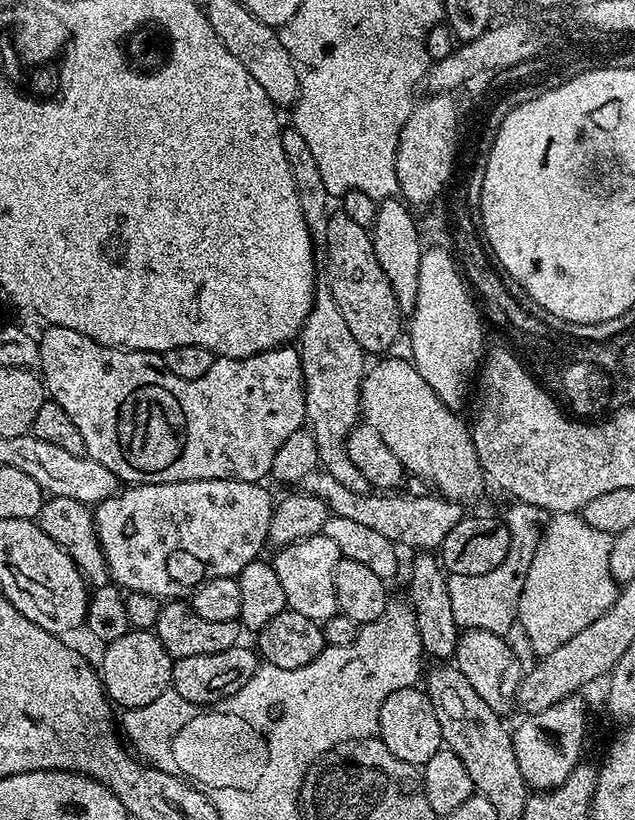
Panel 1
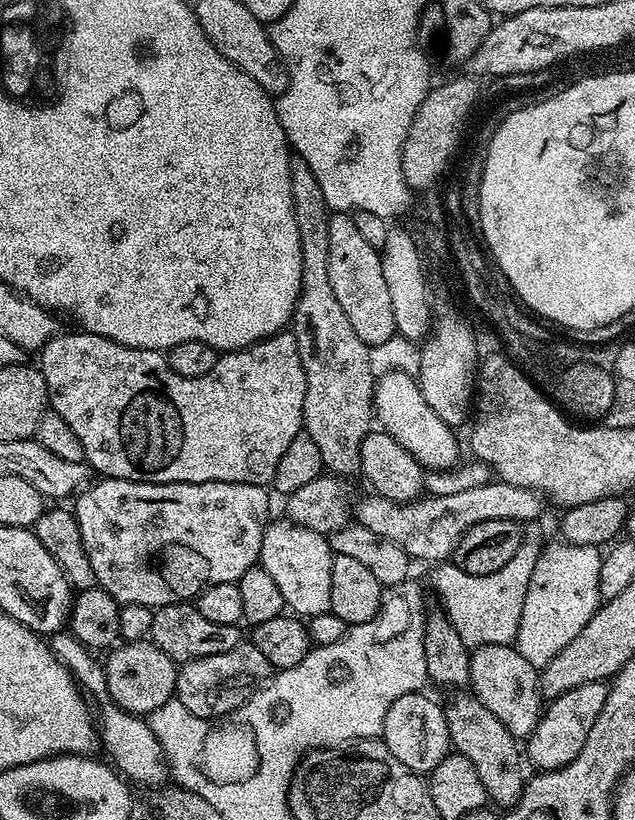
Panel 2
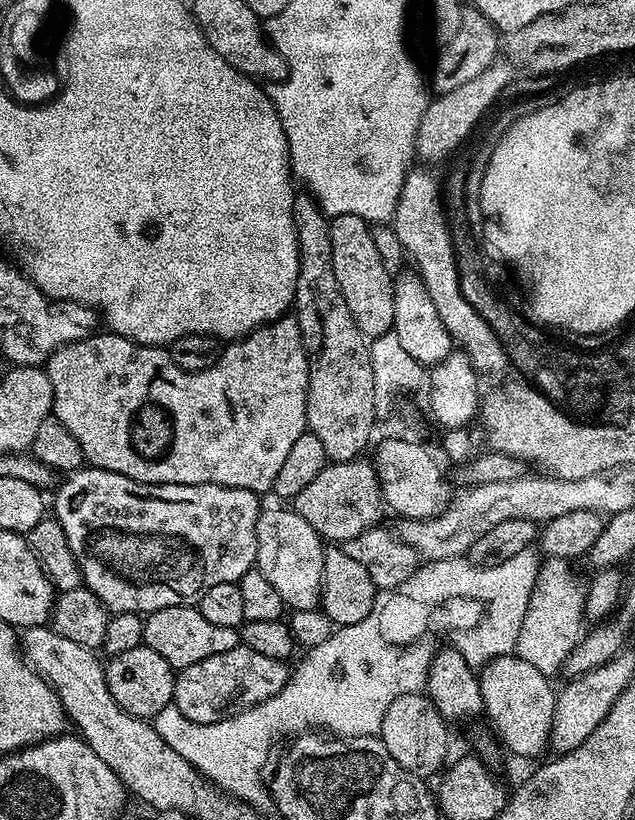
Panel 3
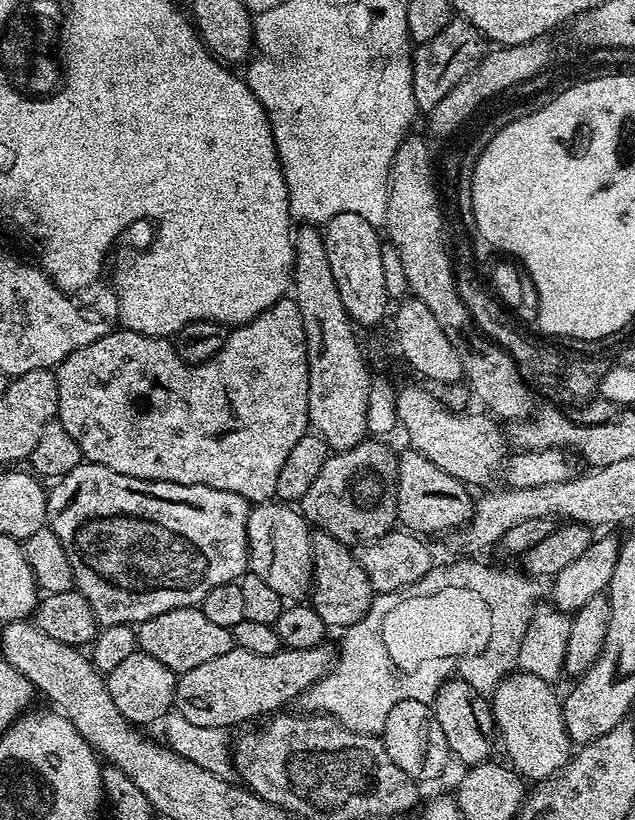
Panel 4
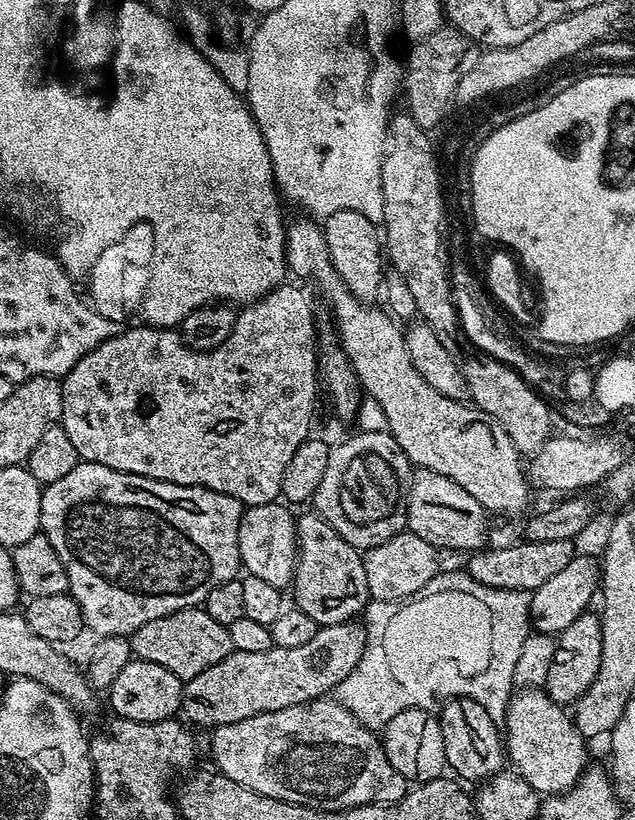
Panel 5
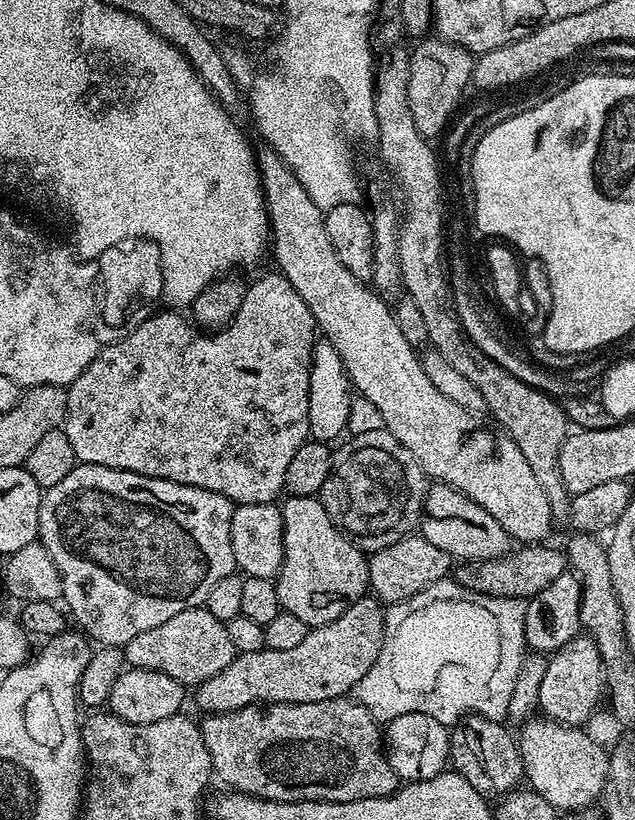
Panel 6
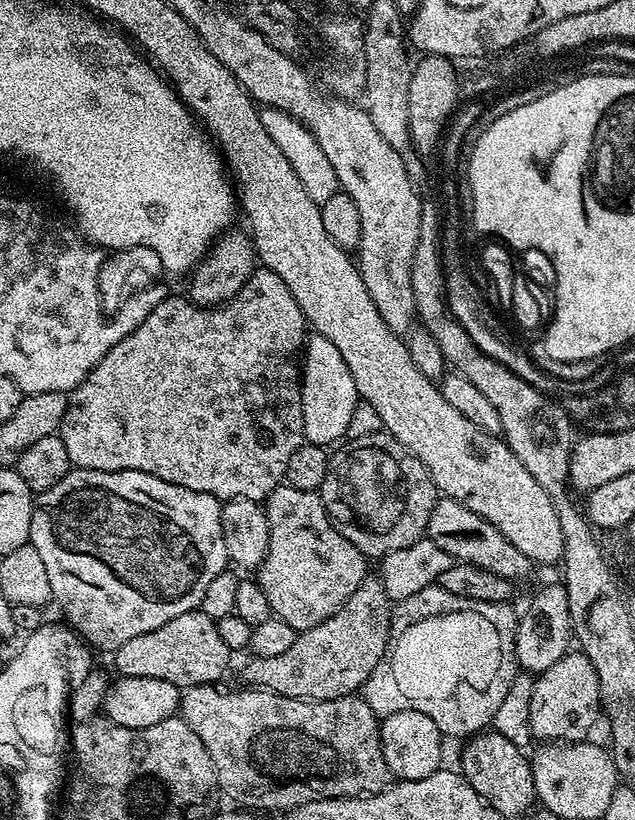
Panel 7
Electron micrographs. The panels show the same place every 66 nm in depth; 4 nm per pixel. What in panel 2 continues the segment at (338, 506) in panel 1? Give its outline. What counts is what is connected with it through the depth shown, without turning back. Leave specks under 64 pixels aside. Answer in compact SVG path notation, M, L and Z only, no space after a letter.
M489 482L477 489L459 491L445 497L425 495L403 504L385 496L368 494L365 500L357 499L354 504L355 523L366 526L366 530L402 546L413 561L436 560L444 562L453 555L460 539L471 527L492 519L506 519L517 522L532 522L543 510L545 501L539 492L503 482Z

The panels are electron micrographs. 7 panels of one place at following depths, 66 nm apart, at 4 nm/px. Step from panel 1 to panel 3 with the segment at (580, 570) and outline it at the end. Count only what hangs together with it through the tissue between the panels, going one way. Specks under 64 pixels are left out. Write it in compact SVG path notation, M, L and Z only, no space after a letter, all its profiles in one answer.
M551 559L541 563L530 594L530 606L526 606L526 618L522 618L522 630L518 630L515 655L542 670L542 674L549 678L563 669L566 658L575 650L582 636L580 624L584 620L585 589L576 581L572 568L567 560Z

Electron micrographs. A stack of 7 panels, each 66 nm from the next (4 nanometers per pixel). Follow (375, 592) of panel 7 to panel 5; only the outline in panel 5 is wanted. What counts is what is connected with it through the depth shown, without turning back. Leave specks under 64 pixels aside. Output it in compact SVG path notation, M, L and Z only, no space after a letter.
M349 622L317 627L310 642L294 646L290 650L275 646L270 650L255 652L234 650L229 656L222 658L222 662L214 662L214 666L202 670L202 674L194 674L194 678L183 681L180 712L189 725L201 724L205 730L211 730L218 726L226 726L230 722L242 722L242 718L254 718L254 714L266 714L270 710L286 710L286 706L309 704L312 700L319 700L335 693L342 678L346 678L346 674L350 674L350 670L358 666L367 642L368 633L363 623Z

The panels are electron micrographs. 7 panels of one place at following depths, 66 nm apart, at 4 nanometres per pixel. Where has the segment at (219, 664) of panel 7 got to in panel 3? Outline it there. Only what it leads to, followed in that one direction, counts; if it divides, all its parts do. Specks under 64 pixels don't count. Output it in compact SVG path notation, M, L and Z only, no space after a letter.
M166 606L162 610L147 613L143 621L143 647L166 658L166 662L174 670L194 666L194 662L202 662L202 658L214 658L214 654L226 654L226 650L234 650L240 644L240 633L237 629L218 626L215 622L202 618L199 607L196 606Z

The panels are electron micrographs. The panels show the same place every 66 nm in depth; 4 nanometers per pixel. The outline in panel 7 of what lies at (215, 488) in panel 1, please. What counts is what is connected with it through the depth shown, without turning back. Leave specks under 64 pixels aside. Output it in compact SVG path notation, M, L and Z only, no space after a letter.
M73 468L66 474L66 478L62 478L62 482L58 482L58 486L50 486L50 490L35 497L30 522L30 542L34 550L38 550L42 563L46 566L52 599L55 607L60 607L61 614L65 616L63 619L85 644L93 649L101 648L105 654L115 652L118 646L122 646L122 642L135 638L137 634L146 634L146 630L158 630L158 626L170 622L170 618L178 618L178 614L197 611L202 602L202 594L206 594L206 586L210 586L211 580L218 578L218 574L222 574L230 564L226 554L226 542L222 539L222 501L216 496L202 494L186 486L162 482L162 478L154 478L154 474L138 470L103 472Z

